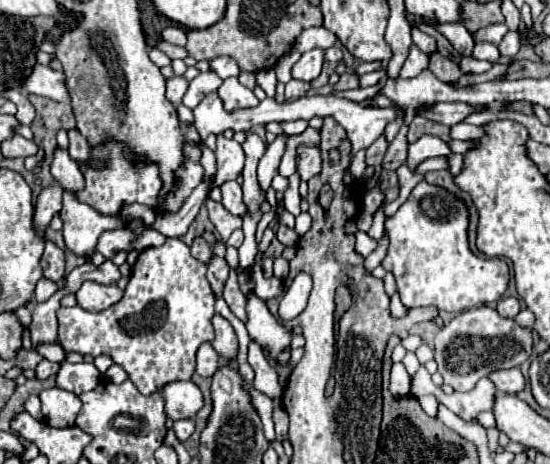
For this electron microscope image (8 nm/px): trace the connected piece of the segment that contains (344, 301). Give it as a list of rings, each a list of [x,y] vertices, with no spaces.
[[[346,285],[340,286],[337,291],[336,291],[336,297],[335,297],[335,302],[336,302],[336,311],[335,311],[335,321],[336,324],[334,324],[334,334],[338,334],[338,329],[339,329],[339,318],[341,315],[347,311],[351,304],[352,304],[352,296],[349,288]]]

